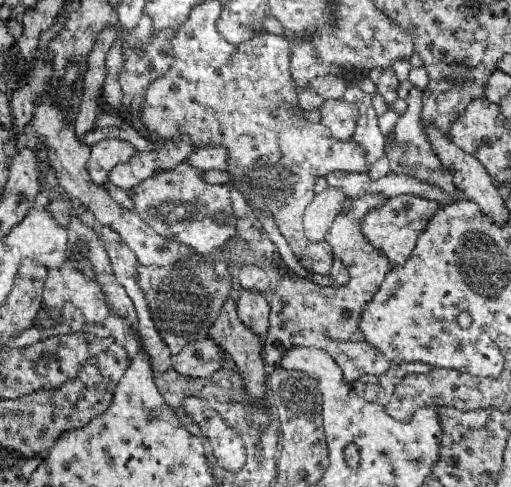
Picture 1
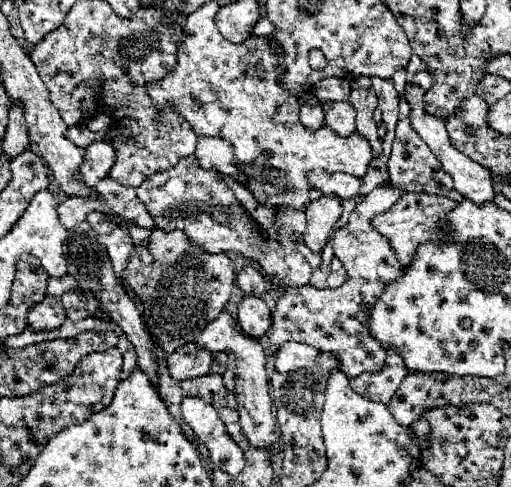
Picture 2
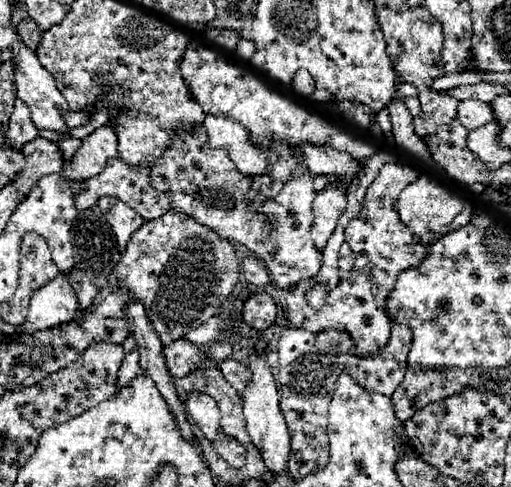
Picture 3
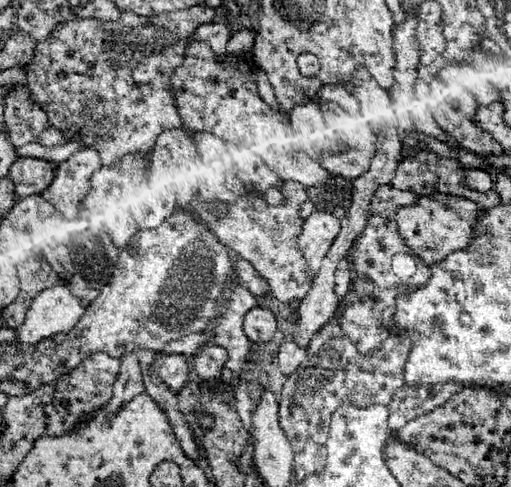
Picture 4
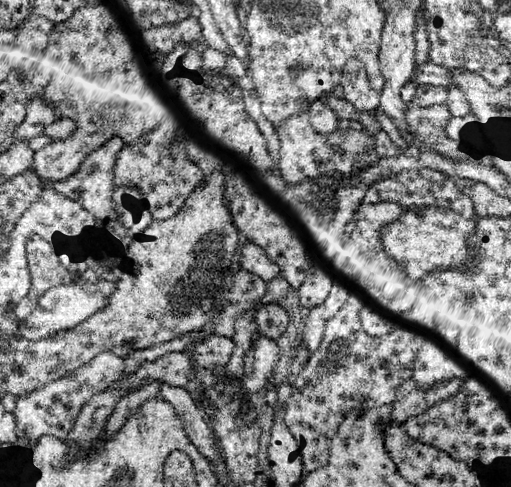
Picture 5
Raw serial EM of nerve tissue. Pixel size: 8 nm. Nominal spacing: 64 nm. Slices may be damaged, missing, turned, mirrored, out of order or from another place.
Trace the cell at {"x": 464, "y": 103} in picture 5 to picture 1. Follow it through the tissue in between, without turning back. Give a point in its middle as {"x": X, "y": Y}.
{"x": 500, "y": 85}

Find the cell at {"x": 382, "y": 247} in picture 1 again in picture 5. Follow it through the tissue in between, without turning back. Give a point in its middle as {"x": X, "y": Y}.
{"x": 423, "y": 238}

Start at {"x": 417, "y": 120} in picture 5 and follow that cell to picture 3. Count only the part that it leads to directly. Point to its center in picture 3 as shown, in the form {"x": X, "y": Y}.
{"x": 449, "y": 146}

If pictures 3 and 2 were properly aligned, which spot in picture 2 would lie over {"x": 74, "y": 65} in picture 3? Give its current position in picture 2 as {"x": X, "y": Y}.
{"x": 67, "y": 78}

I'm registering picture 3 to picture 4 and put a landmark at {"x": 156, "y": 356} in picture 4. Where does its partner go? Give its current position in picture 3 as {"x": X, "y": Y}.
{"x": 156, "y": 349}

